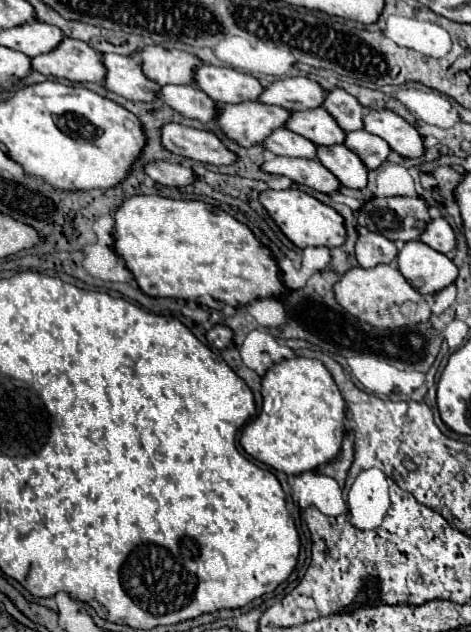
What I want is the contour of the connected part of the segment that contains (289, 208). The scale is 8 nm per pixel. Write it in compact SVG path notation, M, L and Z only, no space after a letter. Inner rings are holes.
M290 188L290 190L264 190L260 194L262 206L268 210L268 214L276 220L280 230L298 246L326 246L326 248L338 248L342 242L346 242L346 226L344 218L328 204L322 204L314 196Z

